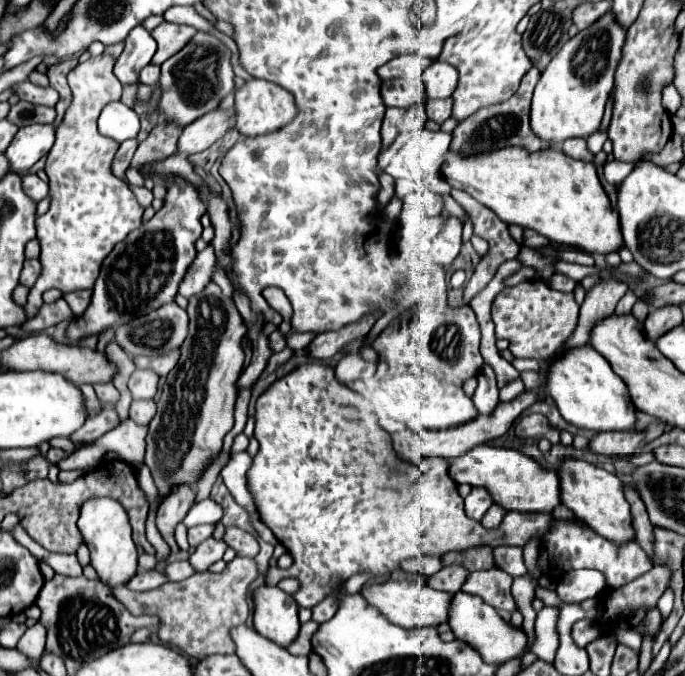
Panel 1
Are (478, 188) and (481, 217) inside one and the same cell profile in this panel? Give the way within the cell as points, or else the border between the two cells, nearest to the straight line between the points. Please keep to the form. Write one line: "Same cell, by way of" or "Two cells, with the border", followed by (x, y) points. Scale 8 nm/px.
Two cells, with the border (452, 189), (468, 193), (479, 204), (485, 205), (488, 209), (491, 209), (491, 212), (495, 213), (495, 216), (509, 224)

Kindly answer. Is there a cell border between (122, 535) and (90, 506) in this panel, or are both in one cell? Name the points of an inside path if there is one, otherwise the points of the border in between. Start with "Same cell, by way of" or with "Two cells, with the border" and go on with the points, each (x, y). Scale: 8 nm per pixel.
Same cell, by way of (104, 523)

